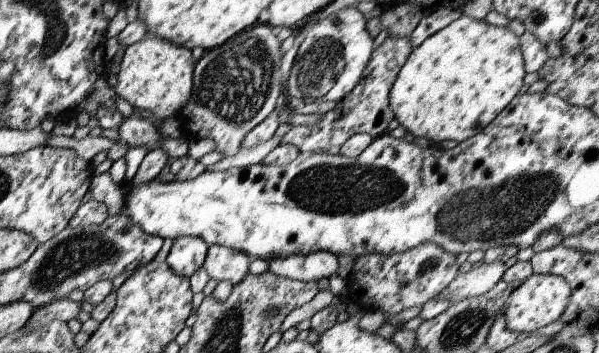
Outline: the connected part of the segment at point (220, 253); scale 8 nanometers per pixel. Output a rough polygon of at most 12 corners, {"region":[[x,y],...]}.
{"region":[[212,245],[203,267],[217,282],[236,286],[246,278],[252,258]]}

